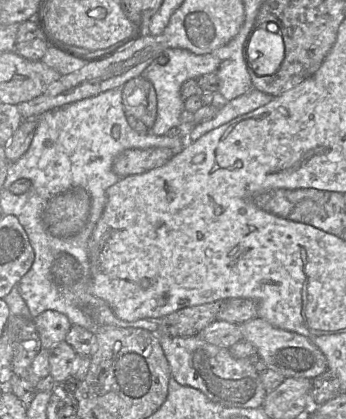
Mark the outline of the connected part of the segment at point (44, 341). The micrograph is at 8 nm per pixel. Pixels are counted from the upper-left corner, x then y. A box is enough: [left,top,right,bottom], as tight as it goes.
[32,310,71,349]

